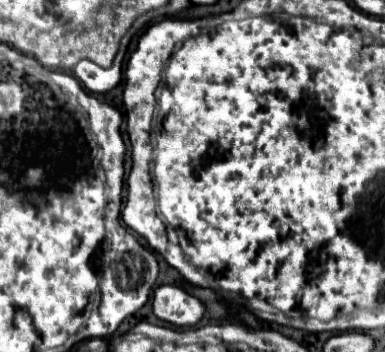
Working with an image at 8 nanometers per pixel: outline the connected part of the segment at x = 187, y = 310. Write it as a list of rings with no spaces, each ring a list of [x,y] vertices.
[[[158,286],[154,290],[152,306],[156,318],[178,328],[194,326],[204,314],[204,304],[180,286]]]

